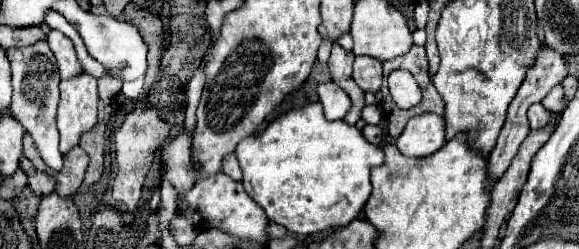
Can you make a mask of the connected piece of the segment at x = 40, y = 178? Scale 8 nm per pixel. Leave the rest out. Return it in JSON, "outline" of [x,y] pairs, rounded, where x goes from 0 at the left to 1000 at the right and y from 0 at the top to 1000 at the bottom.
{"outline":[[[41,631],[38,647],[35,647],[35,679],[48,703],[48,751],[62,775],[62,783],[83,783],[86,767],[93,767],[93,751],[97,751],[97,727],[93,727],[93,711],[86,711],[86,703],[79,703],[79,695],[73,695],[73,687],[62,687],[59,679],[59,663]]]}

